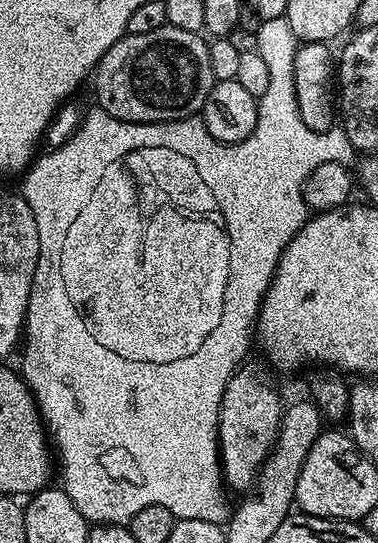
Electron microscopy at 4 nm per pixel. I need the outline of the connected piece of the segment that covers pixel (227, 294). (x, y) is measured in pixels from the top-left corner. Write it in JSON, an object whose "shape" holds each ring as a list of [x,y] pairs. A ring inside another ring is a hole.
{"shape":[[[277,17],[277,18],[276,18],[276,19],[268,19],[268,20],[267,20],[267,21],[262,21],[262,22],[261,22],[261,24],[259,24],[259,26],[260,26],[260,27],[259,27],[259,29],[258,29],[258,42],[256,42],[256,48],[257,48],[257,51],[258,51],[258,54],[260,54],[260,56],[261,56],[261,57],[263,57],[263,58],[264,58],[264,63],[268,63],[268,75],[269,75],[269,77],[268,77],[268,91],[267,91],[267,92],[266,92],[266,93],[265,93],[265,95],[263,95],[263,96],[262,96],[262,97],[259,97],[259,98],[257,98],[257,103],[258,103],[258,118],[257,118],[257,119],[256,119],[256,127],[255,127],[255,128],[254,128],[254,130],[253,130],[253,131],[252,131],[252,135],[248,135],[248,136],[247,136],[247,137],[245,137],[245,138],[244,138],[244,140],[242,140],[242,141],[235,141],[235,142],[233,142],[233,143],[227,143],[227,142],[225,142],[225,141],[218,141],[218,140],[216,140],[216,138],[214,138],[214,136],[213,136],[213,135],[212,135],[212,134],[211,134],[211,133],[210,133],[210,132],[209,132],[209,131],[208,131],[208,127],[207,127],[207,126],[206,126],[206,124],[204,124],[204,123],[203,123],[203,121],[201,121],[201,120],[200,120],[200,119],[199,119],[199,118],[198,118],[198,117],[197,117],[197,116],[192,116],[192,117],[181,117],[181,118],[180,118],[180,120],[179,120],[179,121],[161,121],[161,122],[160,122],[160,123],[128,123],[128,122],[127,122],[127,121],[121,121],[121,120],[120,120],[120,119],[116,119],[116,118],[115,118],[115,117],[113,117],[113,116],[112,116],[112,115],[108,115],[108,111],[104,111],[104,110],[103,110],[103,109],[99,109],[99,108],[97,108],[97,107],[94,107],[94,108],[91,108],[91,109],[92,109],[92,111],[91,111],[91,113],[90,113],[90,114],[88,114],[88,115],[87,115],[87,117],[86,117],[86,114],[85,114],[85,116],[83,116],[83,117],[82,117],[82,118],[81,118],[81,120],[79,120],[79,123],[78,123],[78,129],[77,129],[77,131],[75,131],[75,132],[74,132],[74,133],[73,133],[73,135],[71,135],[71,137],[70,137],[70,138],[68,138],[68,140],[67,140],[67,141],[65,141],[65,142],[64,142],[64,144],[62,144],[62,145],[60,145],[60,146],[57,146],[57,147],[54,147],[54,148],[51,148],[51,149],[50,149],[50,150],[49,150],[49,151],[46,151],[46,152],[50,152],[50,153],[46,153],[46,154],[44,154],[44,153],[45,153],[45,152],[43,152],[43,153],[42,153],[42,154],[41,154],[41,156],[39,156],[39,157],[38,157],[38,158],[37,158],[37,160],[35,160],[35,161],[34,161],[34,162],[33,162],[33,164],[31,164],[31,165],[30,165],[30,166],[29,166],[29,168],[27,168],[27,169],[26,169],[26,170],[25,170],[25,173],[24,173],[24,176],[26,176],[26,178],[24,178],[24,179],[23,179],[23,181],[22,181],[22,186],[20,186],[20,192],[21,192],[21,195],[22,195],[22,197],[23,197],[23,198],[24,198],[24,199],[25,199],[25,200],[26,200],[26,202],[27,202],[27,203],[28,203],[28,207],[32,207],[32,215],[33,215],[33,216],[34,216],[34,218],[35,218],[35,219],[36,219],[36,227],[37,227],[37,228],[38,228],[38,230],[39,230],[39,231],[40,231],[40,247],[41,247],[41,248],[42,248],[42,250],[41,250],[41,251],[40,251],[40,259],[39,259],[39,260],[38,260],[38,266],[37,266],[37,267],[36,267],[36,275],[35,275],[35,276],[34,276],[34,282],[33,282],[33,283],[32,283],[32,295],[31,295],[31,296],[30,296],[30,298],[29,298],[29,299],[28,299],[28,311],[27,311],[27,312],[26,312],[26,323],[25,323],[25,326],[24,326],[24,348],[23,348],[23,349],[22,349],[22,350],[21,350],[21,353],[22,353],[22,352],[23,352],[23,353],[22,353],[22,369],[21,369],[21,368],[20,368],[20,376],[21,376],[21,378],[22,378],[22,380],[23,380],[23,381],[25,381],[25,382],[26,382],[26,385],[27,385],[27,386],[28,386],[28,388],[30,388],[30,393],[31,393],[31,394],[32,394],[32,395],[33,395],[33,396],[34,396],[34,402],[35,402],[35,403],[36,403],[36,404],[37,404],[37,405],[38,405],[38,411],[39,411],[39,413],[41,413],[41,414],[42,414],[42,419],[43,419],[43,422],[44,422],[44,425],[45,425],[45,428],[46,428],[46,429],[47,429],[47,430],[48,430],[48,437],[49,437],[49,440],[50,440],[50,441],[51,441],[51,442],[52,442],[52,449],[53,449],[53,452],[54,452],[54,453],[55,453],[55,454],[56,454],[56,465],[57,465],[57,468],[58,468],[58,465],[59,465],[59,467],[60,467],[60,468],[62,468],[62,481],[60,481],[60,488],[61,488],[61,489],[62,489],[62,490],[64,490],[64,492],[65,492],[65,493],[66,493],[66,494],[67,494],[67,495],[68,495],[68,499],[72,499],[72,503],[73,503],[73,504],[74,504],[74,506],[75,506],[75,507],[76,507],[76,511],[80,511],[80,515],[81,515],[81,516],[82,516],[82,518],[84,518],[84,519],[85,519],[85,520],[86,520],[86,522],[88,522],[88,523],[97,523],[97,524],[100,524],[100,525],[121,525],[121,524],[123,524],[123,523],[128,523],[128,522],[129,522],[129,521],[130,521],[130,520],[131,520],[131,519],[132,519],[132,515],[136,515],[136,511],[141,511],[141,509],[143,509],[143,508],[144,508],[144,507],[152,507],[152,506],[153,506],[153,505],[155,505],[155,506],[156,506],[156,507],[168,507],[168,511],[172,511],[172,515],[173,515],[173,516],[174,516],[174,517],[175,517],[175,519],[177,519],[177,520],[178,520],[178,521],[187,521],[187,520],[188,520],[188,519],[200,519],[200,520],[201,520],[201,521],[212,521],[212,522],[215,522],[215,523],[222,523],[222,522],[225,522],[225,521],[226,521],[226,520],[227,520],[227,517],[228,517],[228,505],[227,505],[227,509],[226,509],[226,497],[225,497],[225,495],[224,495],[224,494],[222,494],[222,489],[223,489],[223,490],[224,490],[224,482],[223,482],[223,480],[222,480],[222,463],[221,463],[221,460],[220,460],[220,458],[219,458],[219,456],[218,456],[218,416],[219,416],[219,415],[220,415],[220,407],[221,407],[221,406],[222,406],[222,400],[223,400],[223,399],[224,399],[224,387],[228,387],[228,379],[229,379],[229,378],[230,378],[230,377],[231,377],[231,375],[232,375],[232,374],[233,374],[233,373],[234,373],[234,371],[235,371],[235,369],[237,369],[237,368],[239,368],[239,366],[241,366],[241,365],[242,365],[242,364],[243,364],[243,361],[244,361],[244,358],[242,358],[242,356],[244,356],[244,355],[245,355],[245,353],[246,353],[246,352],[248,352],[248,351],[249,351],[249,349],[250,349],[250,341],[251,341],[251,345],[252,345],[252,338],[253,338],[253,337],[254,337],[254,336],[255,336],[255,333],[256,333],[256,322],[257,322],[257,320],[258,320],[258,312],[259,312],[259,311],[260,311],[260,307],[261,307],[261,306],[262,306],[262,300],[263,300],[263,299],[264,299],[264,295],[265,295],[265,294],[266,294],[266,292],[267,292],[267,291],[268,291],[268,287],[269,287],[269,286],[270,286],[270,284],[272,284],[272,283],[273,283],[273,281],[274,281],[274,272],[275,272],[275,271],[276,271],[276,267],[277,267],[277,266],[278,266],[278,264],[279,264],[279,263],[280,263],[280,259],[281,259],[281,258],[282,258],[282,252],[284,252],[284,251],[285,251],[285,248],[284,248],[284,243],[289,243],[289,242],[290,242],[290,241],[291,241],[291,240],[292,240],[292,239],[293,239],[293,238],[294,238],[294,237],[295,237],[295,235],[296,235],[296,234],[298,234],[298,232],[299,232],[299,231],[300,231],[300,230],[302,230],[302,224],[304,224],[304,223],[305,223],[305,221],[307,221],[307,219],[308,219],[308,210],[307,210],[307,208],[306,208],[306,204],[305,204],[305,203],[304,203],[304,195],[303,195],[303,194],[302,194],[302,188],[303,188],[303,187],[304,187],[304,183],[305,183],[305,182],[306,182],[306,180],[307,180],[307,179],[308,179],[308,175],[309,175],[309,174],[310,174],[310,173],[311,173],[311,172],[312,172],[312,171],[316,171],[316,167],[320,167],[320,163],[326,163],[326,162],[327,162],[327,161],[340,161],[340,162],[345,162],[345,161],[346,161],[346,160],[347,160],[347,158],[346,158],[346,149],[347,149],[347,150],[348,150],[348,142],[347,142],[347,140],[346,140],[346,138],[345,138],[345,136],[342,136],[342,135],[338,135],[338,137],[332,137],[332,136],[333,136],[333,135],[329,135],[329,134],[328,134],[328,133],[327,133],[327,132],[325,132],[325,133],[321,133],[321,132],[320,132],[320,131],[314,131],[314,130],[313,130],[313,129],[311,129],[311,127],[308,127],[308,126],[307,126],[307,124],[306,124],[306,123],[304,123],[304,120],[303,120],[303,119],[302,119],[302,118],[301,118],[301,115],[300,115],[300,107],[298,107],[298,106],[297,106],[297,95],[296,95],[296,79],[295,79],[295,78],[294,78],[294,57],[295,57],[295,56],[296,56],[296,55],[297,55],[297,51],[298,51],[298,48],[299,48],[299,46],[300,46],[300,42],[299,42],[299,39],[298,39],[298,36],[296,36],[296,34],[295,34],[295,33],[294,33],[294,32],[293,32],[293,31],[292,31],[292,27],[291,27],[291,26],[290,26],[290,24],[289,24],[289,23],[287,23],[287,21],[286,21],[286,18],[285,18],[285,17]],[[218,197],[234,197],[234,205],[236,205],[236,215],[234,215],[234,223],[232,223],[232,227],[227,227],[227,226],[226,226],[226,225],[224,225],[224,224],[221,224],[221,223],[220,223],[220,214],[219,214],[219,212],[218,212],[218,204],[217,204],[217,203],[216,203],[216,198],[218,198]]]}

